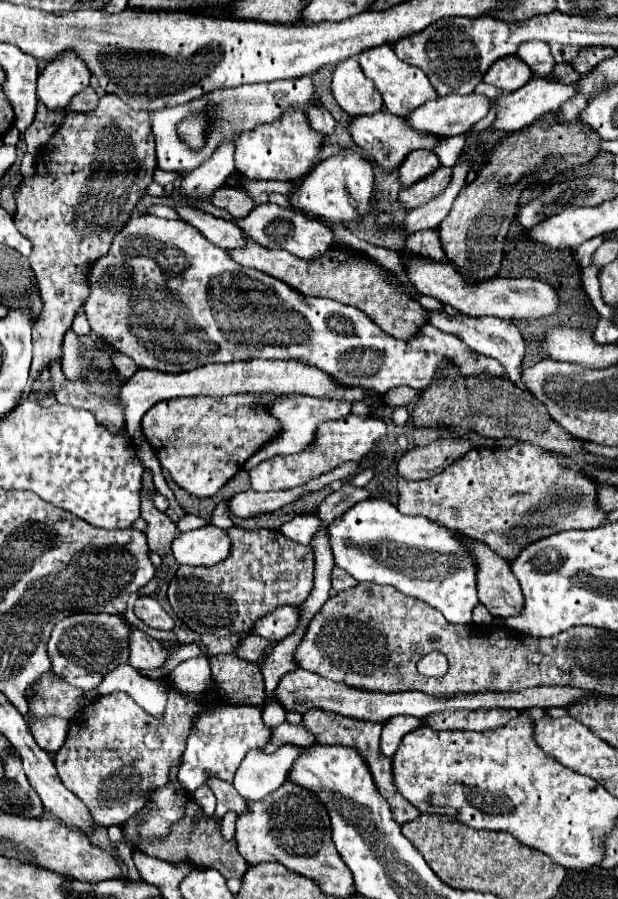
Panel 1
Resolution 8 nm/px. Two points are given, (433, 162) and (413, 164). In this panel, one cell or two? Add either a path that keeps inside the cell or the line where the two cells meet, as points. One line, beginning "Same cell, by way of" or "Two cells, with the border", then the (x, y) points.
Same cell, by way of (423, 161)

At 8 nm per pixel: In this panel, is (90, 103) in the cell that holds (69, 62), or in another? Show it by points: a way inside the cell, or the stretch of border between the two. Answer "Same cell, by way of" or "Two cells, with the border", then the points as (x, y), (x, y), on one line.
Two cells, with the border (66, 107), (68, 107), (70, 101), (79, 92), (82, 92), (83, 90), (85, 90), (85, 88), (90, 87)

